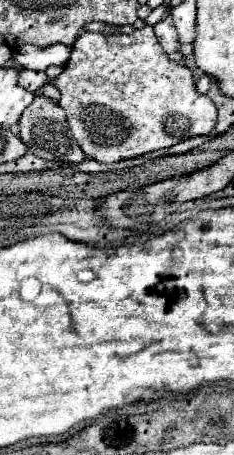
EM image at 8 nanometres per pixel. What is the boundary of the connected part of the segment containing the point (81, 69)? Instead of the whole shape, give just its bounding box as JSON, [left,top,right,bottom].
[18,25,216,163]

